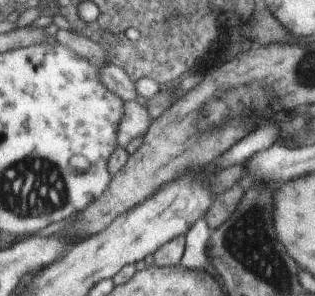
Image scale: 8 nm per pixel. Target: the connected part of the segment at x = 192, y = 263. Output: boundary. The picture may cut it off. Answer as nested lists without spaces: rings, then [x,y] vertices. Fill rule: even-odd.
[[[201,217],[185,235],[185,255],[181,265],[187,269],[209,269],[208,258],[204,252],[206,243],[210,238],[210,231],[206,226],[204,217]]]

